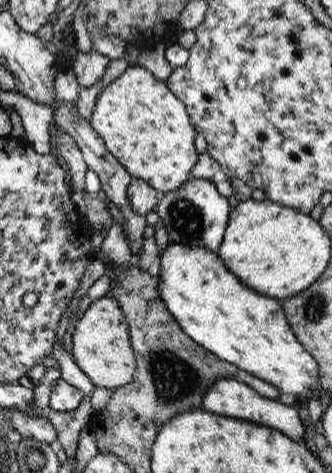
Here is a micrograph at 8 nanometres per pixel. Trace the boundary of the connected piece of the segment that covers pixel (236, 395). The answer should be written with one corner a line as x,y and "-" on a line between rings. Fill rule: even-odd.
235,378
216,380
214,386
204,394
202,402
205,411
208,410
208,412
214,412
214,414
224,414
224,416
230,416
230,418
250,420
254,424
273,428
274,431
288,436
295,442
305,444
305,427
304,422
300,419
298,409
294,406
286,406
286,404
281,403
277,399
260,396
254,388

